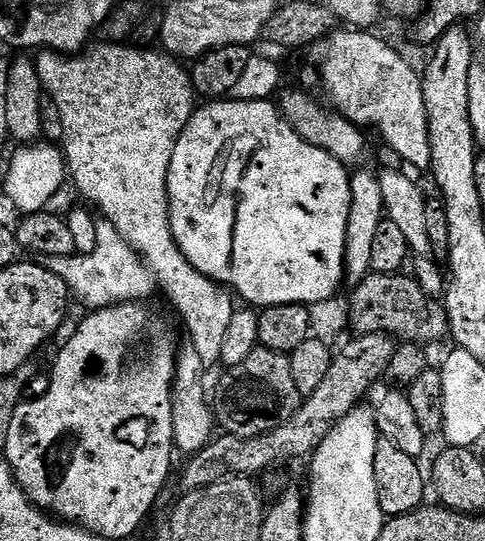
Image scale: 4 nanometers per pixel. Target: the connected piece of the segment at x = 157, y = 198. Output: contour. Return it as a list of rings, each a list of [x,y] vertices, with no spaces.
[[[111,43],[106,46],[108,49],[88,48],[71,56],[43,51],[34,58],[34,64],[46,96],[61,115],[61,148],[67,159],[67,172],[73,185],[75,181],[80,195],[88,197],[92,201],[90,204],[116,227],[129,247],[138,253],[147,270],[155,276],[161,289],[167,292],[172,307],[187,324],[187,333],[191,336],[188,337],[189,344],[195,348],[197,355],[201,355],[204,366],[218,366],[225,331],[237,305],[231,302],[232,294],[224,286],[197,271],[197,267],[193,267],[193,263],[189,263],[189,259],[177,247],[171,230],[167,194],[173,147],[177,147],[181,131],[185,131],[197,108],[197,94],[191,86],[190,72],[186,68],[182,69],[179,66],[182,64],[176,58],[163,51],[154,53],[151,47],[130,49],[129,46],[127,43]]]

